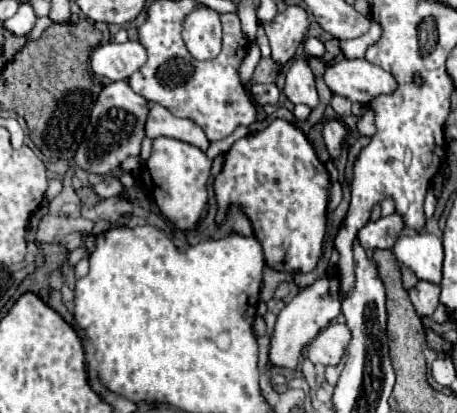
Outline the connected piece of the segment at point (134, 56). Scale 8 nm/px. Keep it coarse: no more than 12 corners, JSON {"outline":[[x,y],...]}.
{"outline":[[139,41],[99,45],[91,69],[129,79],[147,61]]}

